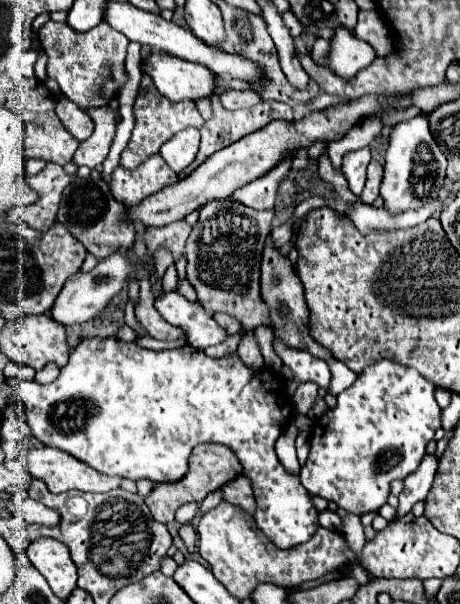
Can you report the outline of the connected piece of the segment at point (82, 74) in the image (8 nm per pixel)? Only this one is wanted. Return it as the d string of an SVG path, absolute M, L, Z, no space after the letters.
M49 20L39 28L39 42L49 58L47 76L53 78L61 92L75 102L83 112L89 108L103 108L121 92L129 80L125 70L125 52L129 40L125 34L113 30L107 22L97 24L89 32L77 32L67 22Z

